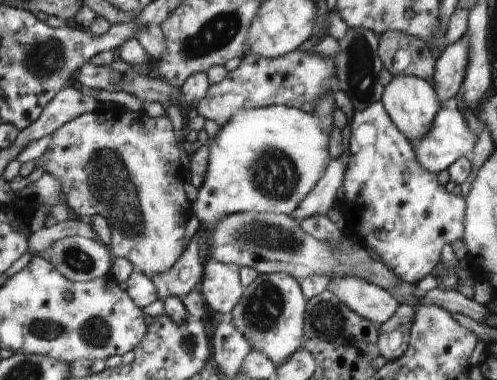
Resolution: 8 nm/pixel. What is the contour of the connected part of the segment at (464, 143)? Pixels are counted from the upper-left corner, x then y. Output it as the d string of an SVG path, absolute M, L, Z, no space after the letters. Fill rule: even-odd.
M441 108L441 112L434 118L434 124L430 126L430 132L426 138L420 138L418 142L412 140L414 156L418 162L432 174L438 175L443 170L451 170L457 165L462 157L470 156L476 142L478 133L469 130L468 122L463 113L458 109Z

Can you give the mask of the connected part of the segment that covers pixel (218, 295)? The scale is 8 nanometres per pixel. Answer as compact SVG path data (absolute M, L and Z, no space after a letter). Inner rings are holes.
M209 258L204 263L201 288L208 307L223 315L233 313L244 293L240 268Z

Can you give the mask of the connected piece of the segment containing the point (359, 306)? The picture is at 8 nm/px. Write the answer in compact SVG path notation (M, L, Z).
M356 276L331 278L329 286L347 308L374 324L384 324L401 305L387 290Z

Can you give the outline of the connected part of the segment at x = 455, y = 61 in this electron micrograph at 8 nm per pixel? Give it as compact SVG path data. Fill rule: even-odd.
M465 37L460 38L455 44L446 46L437 57L432 82L442 104L459 93L462 80L466 76L466 64L468 40Z

